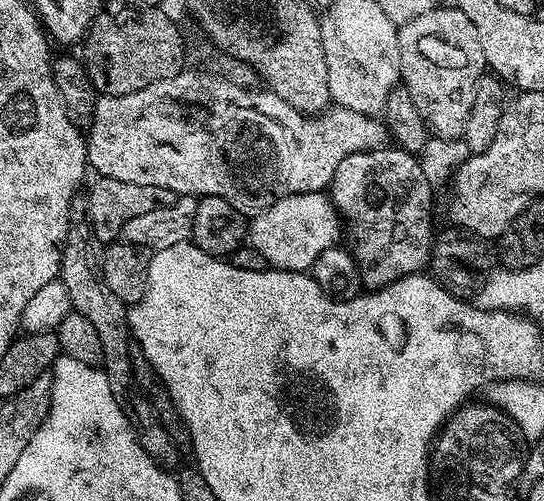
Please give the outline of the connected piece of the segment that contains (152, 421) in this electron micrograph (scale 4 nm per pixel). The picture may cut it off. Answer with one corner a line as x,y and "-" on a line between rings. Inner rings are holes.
78,195
72,200
72,215
68,223
67,238
61,246
59,280
70,294
73,310
90,319
90,323
98,332
103,349
102,370
107,375
112,396
128,415
142,449
153,460
160,462
160,449
164,449
164,445
171,445
174,441
170,439
169,433
162,426
148,397
136,384
129,349
132,344
131,329
128,323
129,310
124,301
120,300
106,284
105,272
102,271
105,246
94,235
87,215
87,200

